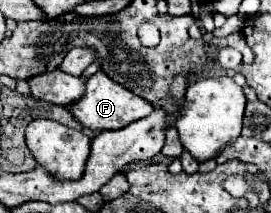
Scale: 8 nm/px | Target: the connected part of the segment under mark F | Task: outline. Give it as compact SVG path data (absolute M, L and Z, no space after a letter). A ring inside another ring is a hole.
M95 73L93 77L89 77L85 81L87 85L87 91L85 95L73 103L69 109L73 113L73 117L87 129L95 131L95 133L101 133L101 131L109 131L109 129L123 129L125 125L141 119L141 117L147 117L151 115L151 111L155 109L149 101L133 95L131 91L125 91L125 87L109 81L109 77L105 73Z

